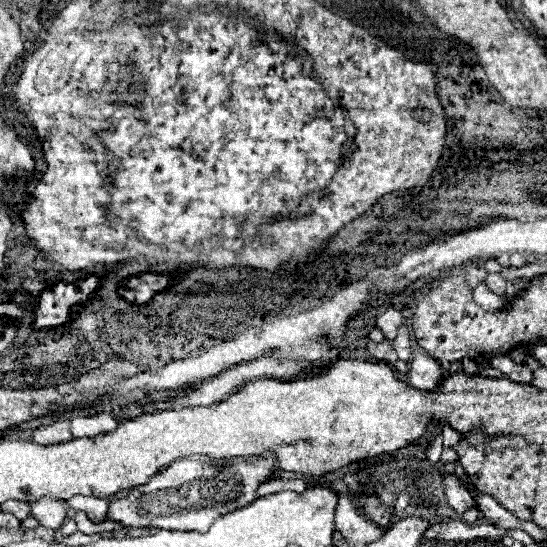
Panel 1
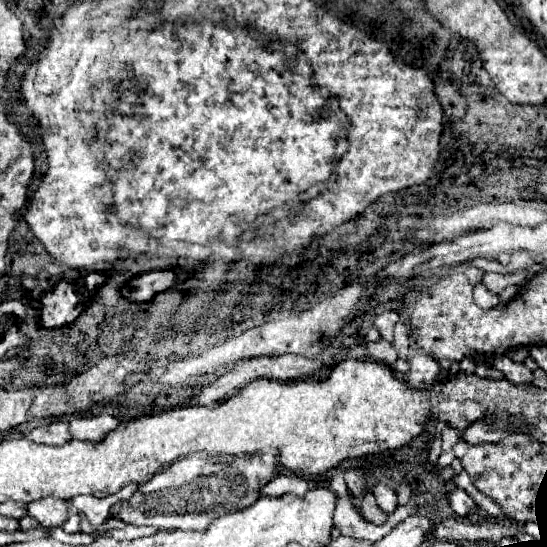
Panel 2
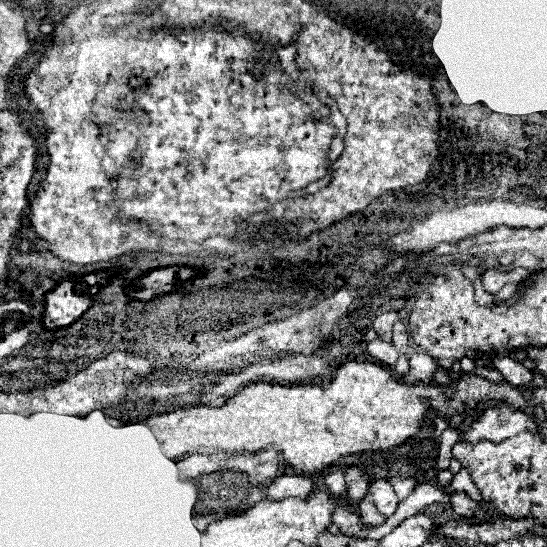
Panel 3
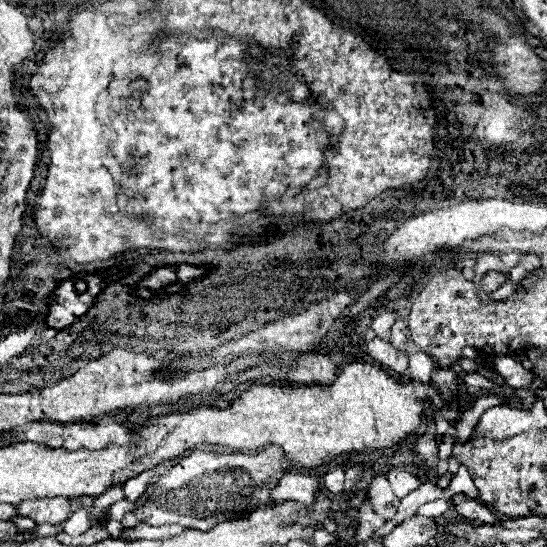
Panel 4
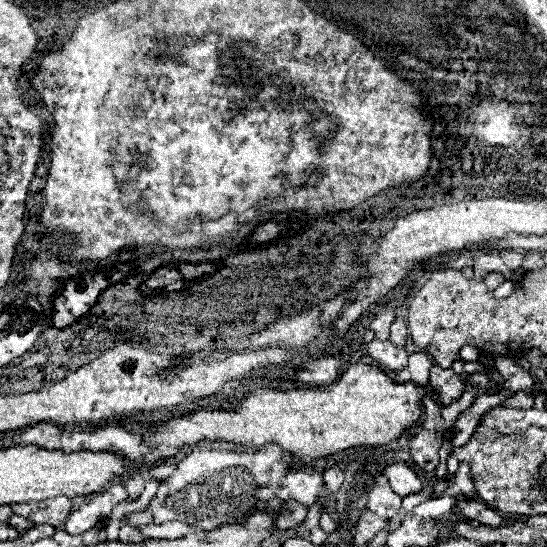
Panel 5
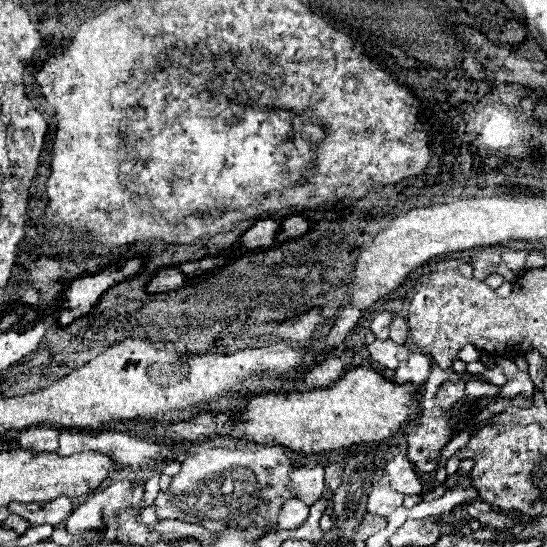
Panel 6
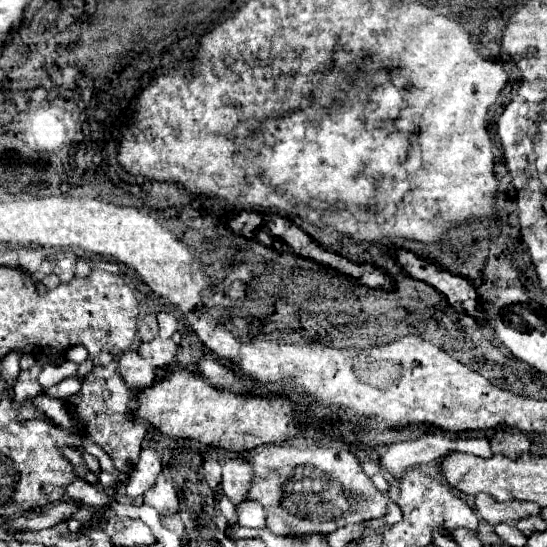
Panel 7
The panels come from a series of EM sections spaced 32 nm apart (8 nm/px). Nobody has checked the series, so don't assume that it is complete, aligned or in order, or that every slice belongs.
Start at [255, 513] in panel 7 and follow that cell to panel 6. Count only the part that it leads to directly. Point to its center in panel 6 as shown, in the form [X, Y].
[294, 512]

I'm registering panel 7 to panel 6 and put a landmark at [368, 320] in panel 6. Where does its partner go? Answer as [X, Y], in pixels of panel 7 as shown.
[178, 320]

